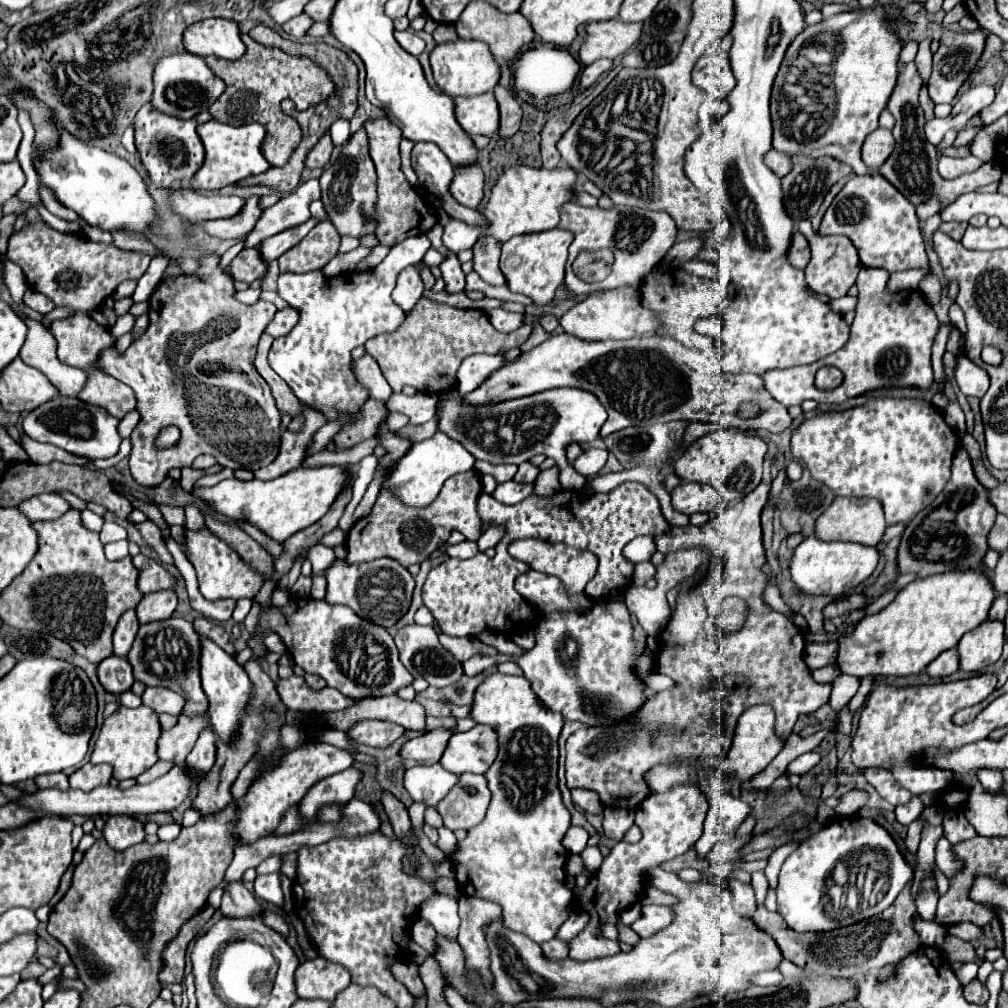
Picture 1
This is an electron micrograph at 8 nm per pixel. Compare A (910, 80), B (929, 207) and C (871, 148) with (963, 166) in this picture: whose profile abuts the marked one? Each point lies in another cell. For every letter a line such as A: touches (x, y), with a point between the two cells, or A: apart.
A: touches (954, 177)
B: apart
C: apart

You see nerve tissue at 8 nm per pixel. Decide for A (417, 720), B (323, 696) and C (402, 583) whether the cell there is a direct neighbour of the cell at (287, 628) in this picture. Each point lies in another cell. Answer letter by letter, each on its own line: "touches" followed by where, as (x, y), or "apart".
A: touches (374, 696)
B: touches (339, 691)
C: touches (356, 613)

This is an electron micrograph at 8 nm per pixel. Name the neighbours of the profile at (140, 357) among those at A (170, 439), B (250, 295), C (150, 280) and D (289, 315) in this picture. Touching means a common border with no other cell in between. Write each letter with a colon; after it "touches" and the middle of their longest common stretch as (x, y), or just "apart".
A: touches (159, 434)
B: touches (242, 301)
C: touches (154, 291)
D: touches (271, 320)

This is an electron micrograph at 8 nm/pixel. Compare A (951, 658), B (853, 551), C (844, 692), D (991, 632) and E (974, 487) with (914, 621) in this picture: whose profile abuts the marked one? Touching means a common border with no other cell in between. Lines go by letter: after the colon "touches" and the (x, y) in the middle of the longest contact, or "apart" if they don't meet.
A: touches (938, 655)
B: apart
C: touches (851, 675)
D: touches (970, 629)
E: touches (952, 569)

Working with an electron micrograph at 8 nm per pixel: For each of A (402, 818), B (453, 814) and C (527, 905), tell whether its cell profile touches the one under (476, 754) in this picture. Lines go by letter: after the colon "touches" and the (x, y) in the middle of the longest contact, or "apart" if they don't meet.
A: apart
B: touches (471, 773)
C: touches (498, 743)

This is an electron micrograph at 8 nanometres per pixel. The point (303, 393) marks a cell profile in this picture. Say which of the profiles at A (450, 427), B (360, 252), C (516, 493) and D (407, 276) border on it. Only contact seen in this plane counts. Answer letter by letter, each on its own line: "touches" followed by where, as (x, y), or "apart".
A: apart
B: touches (336, 275)
C: apart
D: touches (394, 287)

